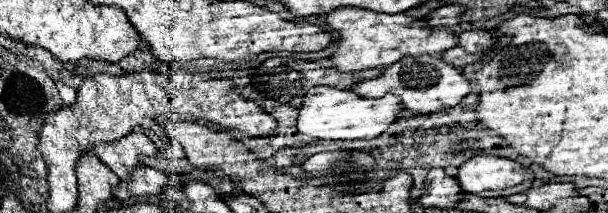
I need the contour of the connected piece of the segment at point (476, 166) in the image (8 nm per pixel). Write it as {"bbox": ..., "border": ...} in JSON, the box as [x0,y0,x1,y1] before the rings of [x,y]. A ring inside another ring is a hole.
{"bbox":[456,155,534,197],"border":[[[476,155],[458,167],[456,181],[464,193],[480,197],[508,197],[518,191],[518,185],[526,181],[534,183],[534,175],[512,159]]]}

